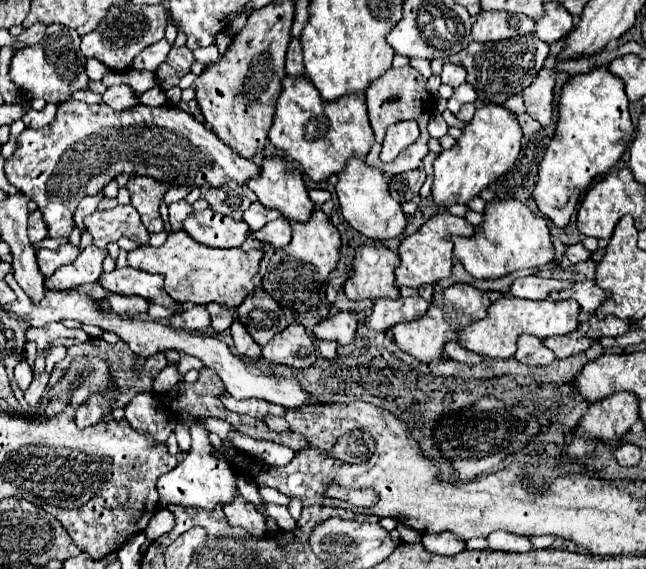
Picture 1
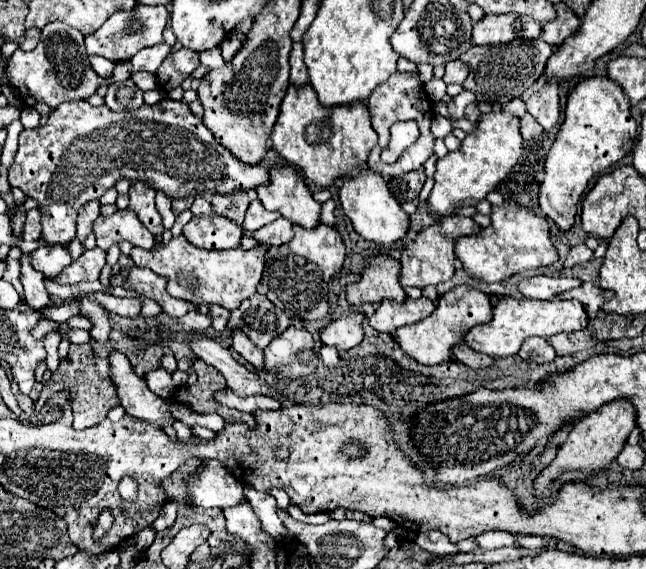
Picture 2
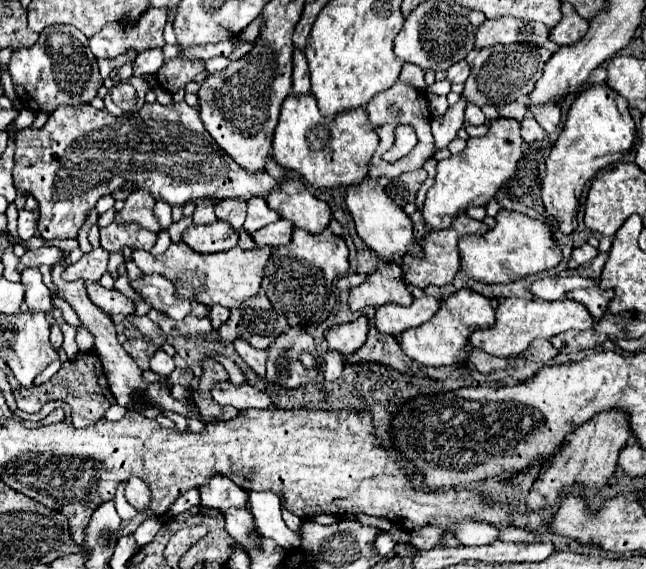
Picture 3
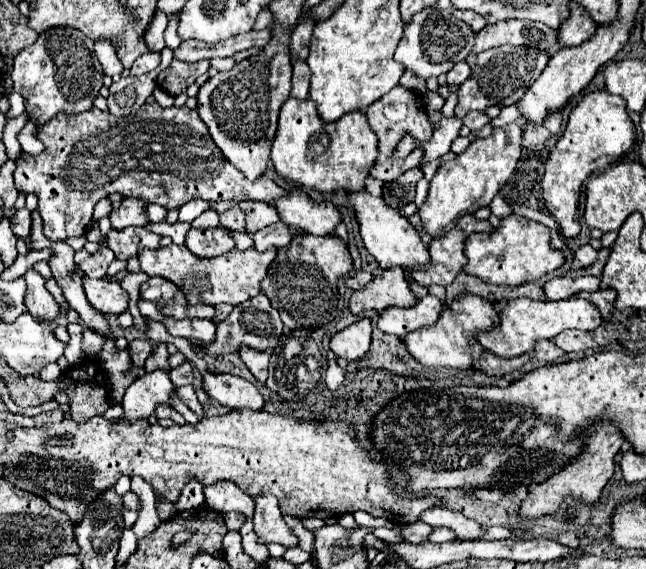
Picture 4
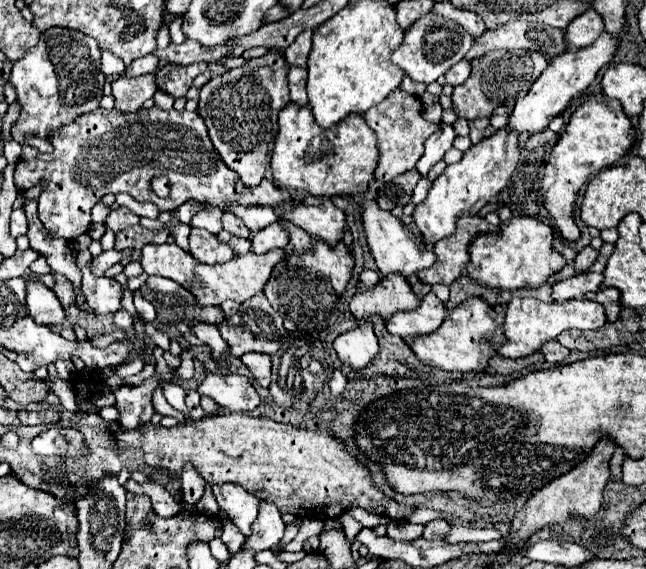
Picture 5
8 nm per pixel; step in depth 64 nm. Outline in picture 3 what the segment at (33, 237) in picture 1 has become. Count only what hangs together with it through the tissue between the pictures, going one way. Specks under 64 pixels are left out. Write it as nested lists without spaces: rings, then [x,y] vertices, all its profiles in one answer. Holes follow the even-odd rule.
[[[28,210],[18,212],[18,236],[22,240],[28,240],[36,234],[36,214]]]

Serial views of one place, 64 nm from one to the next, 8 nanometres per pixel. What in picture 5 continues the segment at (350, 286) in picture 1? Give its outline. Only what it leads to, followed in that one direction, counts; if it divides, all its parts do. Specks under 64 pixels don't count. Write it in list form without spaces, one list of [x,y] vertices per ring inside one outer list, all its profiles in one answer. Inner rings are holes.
[[[386,276],[372,290],[360,292],[350,300],[350,312],[360,322],[364,314],[380,314],[390,318],[396,312],[418,308],[418,298],[402,276]]]

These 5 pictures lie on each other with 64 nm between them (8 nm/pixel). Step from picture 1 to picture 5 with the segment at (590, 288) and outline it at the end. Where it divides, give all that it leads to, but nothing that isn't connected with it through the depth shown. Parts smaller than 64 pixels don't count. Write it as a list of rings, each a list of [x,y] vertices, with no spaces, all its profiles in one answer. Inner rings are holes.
[[[602,288],[598,290],[596,294],[590,294],[588,296],[590,300],[602,304],[606,308],[606,316],[608,316],[608,322],[616,322],[618,316],[620,316],[620,310],[622,310],[622,302],[620,302],[620,290],[618,288]]]

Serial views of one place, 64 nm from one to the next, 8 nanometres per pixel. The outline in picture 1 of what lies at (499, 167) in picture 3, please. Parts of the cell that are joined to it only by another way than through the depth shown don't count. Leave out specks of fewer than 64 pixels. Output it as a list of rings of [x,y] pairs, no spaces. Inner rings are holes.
[[[496,104],[480,108],[472,122],[466,124],[462,136],[456,140],[456,146],[452,150],[444,150],[434,160],[432,196],[436,206],[448,208],[452,204],[468,204],[472,198],[480,196],[484,188],[514,166],[520,152],[520,140],[522,130],[514,112]]]

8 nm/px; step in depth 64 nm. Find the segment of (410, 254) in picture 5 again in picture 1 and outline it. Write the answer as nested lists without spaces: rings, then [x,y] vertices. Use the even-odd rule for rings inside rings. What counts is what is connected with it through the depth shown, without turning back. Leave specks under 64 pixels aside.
[[[350,158],[344,172],[338,174],[336,194],[340,202],[342,216],[348,220],[348,224],[358,230],[360,234],[374,238],[374,240],[388,240],[396,238],[406,228],[406,214],[400,208],[400,202],[396,202],[388,192],[388,182],[384,180],[382,172],[376,168],[366,166],[364,160]]]

